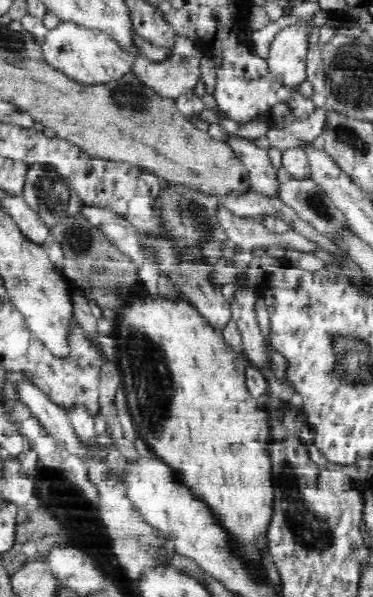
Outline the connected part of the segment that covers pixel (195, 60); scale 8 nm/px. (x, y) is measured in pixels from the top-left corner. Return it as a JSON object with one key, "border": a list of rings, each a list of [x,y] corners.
{"border":[[[177,37],[175,49],[169,59],[152,61],[137,55],[133,69],[150,89],[168,98],[178,98],[182,94],[194,91],[200,82],[201,60],[204,57],[195,42],[186,37]]]}

